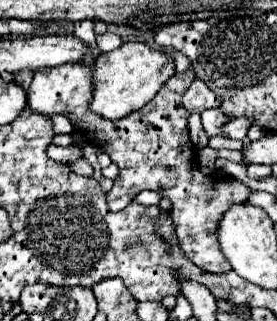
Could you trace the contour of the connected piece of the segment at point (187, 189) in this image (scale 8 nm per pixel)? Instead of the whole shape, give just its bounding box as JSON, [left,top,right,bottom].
[28,63,250,273]

